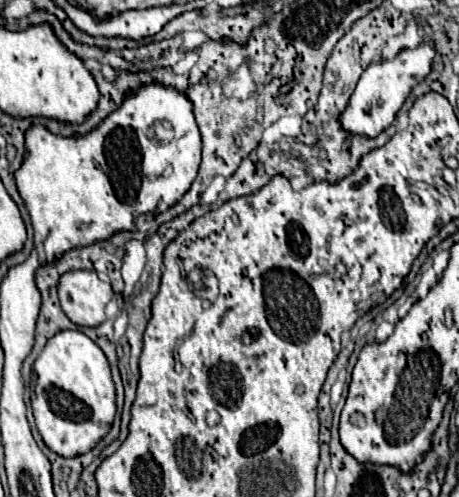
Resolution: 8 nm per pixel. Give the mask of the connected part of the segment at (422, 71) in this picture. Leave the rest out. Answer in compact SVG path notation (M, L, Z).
M424 42L416 48L402 50L392 60L372 62L360 77L352 98L348 102L348 110L340 116L344 130L348 130L352 134L364 134L364 136L374 138L384 128L388 128L394 122L396 112L402 108L406 96L410 94L412 86L416 86L418 82L422 82L428 76L434 56L436 56L436 48L428 42Z

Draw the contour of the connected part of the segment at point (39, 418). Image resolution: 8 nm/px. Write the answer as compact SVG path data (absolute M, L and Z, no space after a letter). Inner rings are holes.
M60 330L54 334L32 370L36 384L32 390L32 410L36 428L46 446L60 456L72 458L88 452L110 430L116 414L114 382L104 352L86 334L78 330Z

